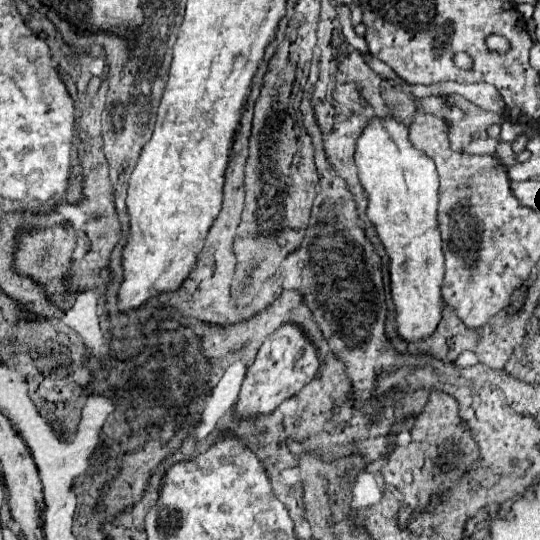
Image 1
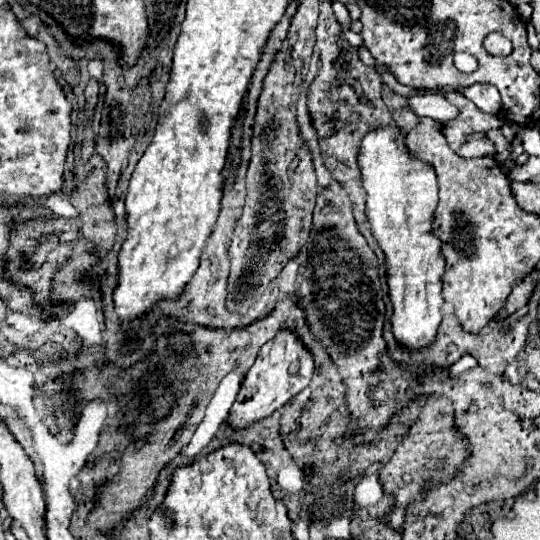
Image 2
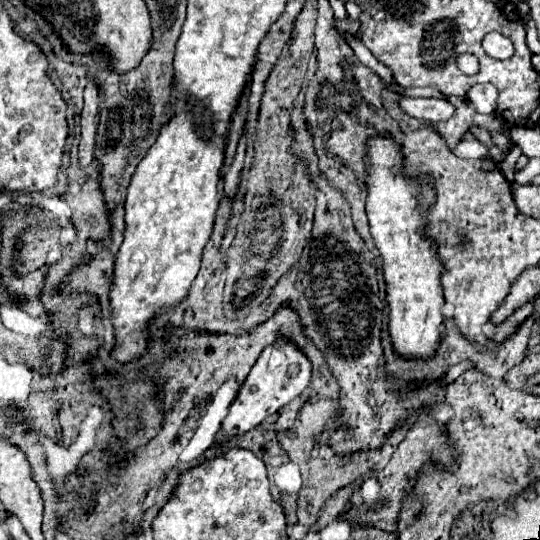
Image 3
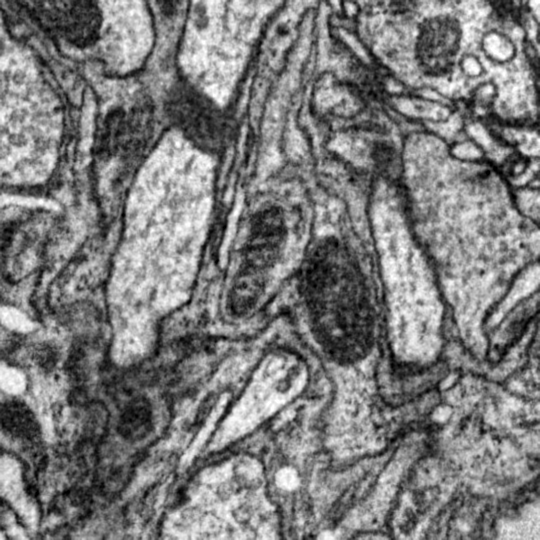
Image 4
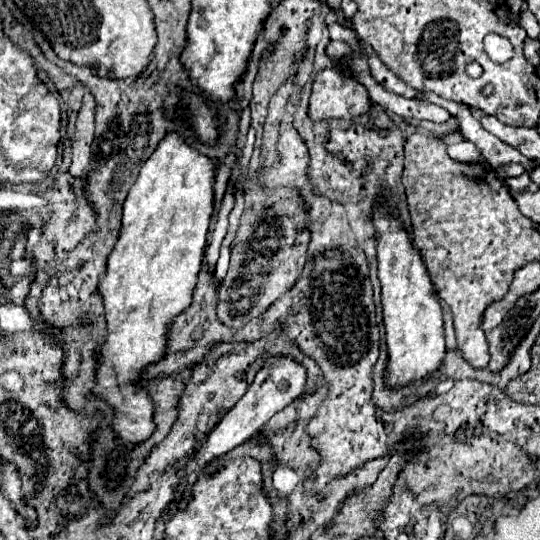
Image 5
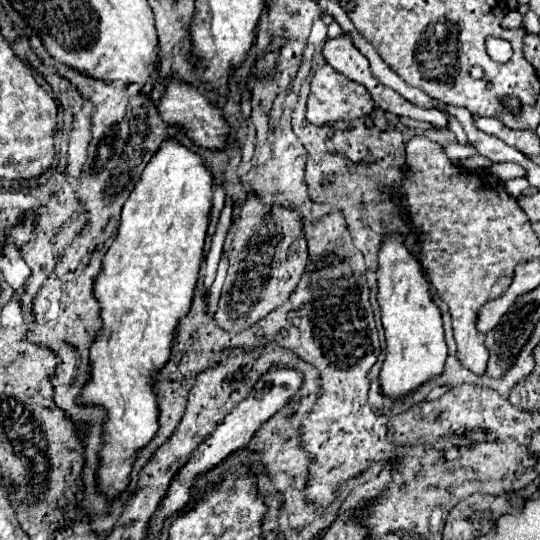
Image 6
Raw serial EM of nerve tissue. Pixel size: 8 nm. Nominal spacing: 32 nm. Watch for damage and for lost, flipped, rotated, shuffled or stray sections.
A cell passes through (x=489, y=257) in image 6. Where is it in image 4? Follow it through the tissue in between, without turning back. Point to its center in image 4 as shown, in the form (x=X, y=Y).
(x=465, y=217)

